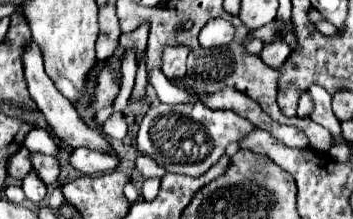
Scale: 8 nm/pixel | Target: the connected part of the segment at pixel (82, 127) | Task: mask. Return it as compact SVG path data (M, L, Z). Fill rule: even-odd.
M33 39L25 41L25 47L21 51L21 63L23 63L23 71L25 71L25 81L27 81L27 87L29 87L29 95L31 99L37 103L37 107L43 111L49 127L53 129L55 137L59 137L63 143L71 145L71 147L89 147L89 149L111 149L109 141L97 131L97 129L91 129L83 123L83 119L77 115L77 111L73 109L71 101L65 99L53 85L53 81L47 77L45 69L43 69L43 55L41 55L41 49L37 47L37 43Z

